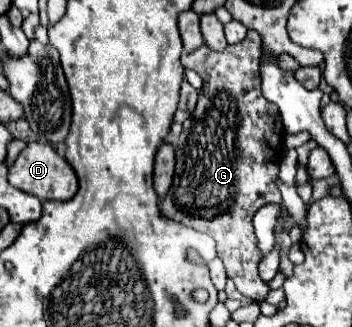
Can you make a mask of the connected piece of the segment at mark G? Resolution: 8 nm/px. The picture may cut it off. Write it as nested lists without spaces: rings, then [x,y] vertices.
[[[249,31],[247,37],[237,45],[227,45],[225,51],[213,51],[207,45],[201,45],[193,53],[181,57],[183,67],[195,69],[203,79],[203,89],[199,93],[199,103],[193,111],[193,119],[183,123],[183,133],[175,151],[175,177],[167,197],[161,201],[161,213],[167,219],[183,223],[191,229],[209,233],[217,243],[217,257],[223,261],[227,277],[235,281],[235,287],[251,297],[253,301],[263,301],[269,293],[265,281],[259,279],[257,265],[261,253],[257,251],[257,241],[253,233],[253,215],[267,203],[281,203],[281,193],[275,185],[279,173],[279,161],[283,155],[283,123],[277,105],[269,103],[261,95],[261,77],[259,77],[259,59],[261,59],[261,37],[255,31]]]

